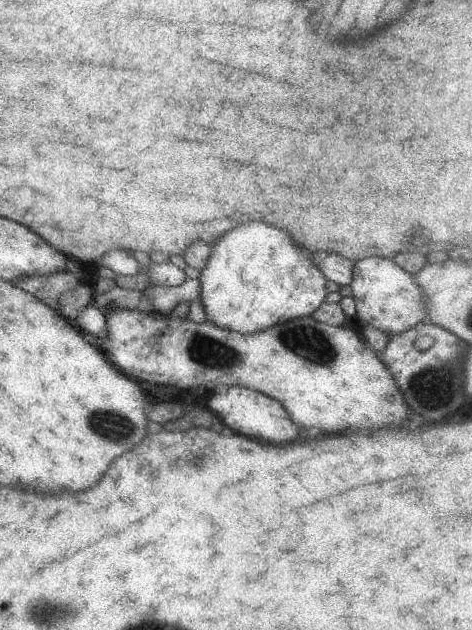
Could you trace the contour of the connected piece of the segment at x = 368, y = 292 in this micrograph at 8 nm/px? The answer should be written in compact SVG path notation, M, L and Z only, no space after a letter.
M363 258L355 261L353 278L350 283L355 300L355 319L363 326L372 326L391 337L408 328L424 323L426 318L426 298L413 274L402 270L392 260L384 258Z

